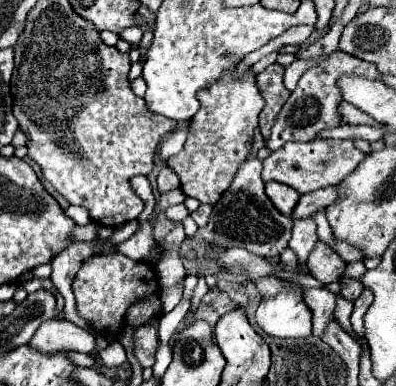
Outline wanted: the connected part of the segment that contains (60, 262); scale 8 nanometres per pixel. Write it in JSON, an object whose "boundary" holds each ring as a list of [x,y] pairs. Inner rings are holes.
{"boundary":[[[97,241],[69,245],[63,253],[59,253],[51,261],[51,267],[53,267],[51,281],[53,281],[55,289],[61,293],[65,300],[63,309],[65,319],[89,331],[94,337],[98,337],[99,333],[93,329],[93,326],[89,325],[89,322],[85,321],[77,313],[75,297],[72,290],[75,273],[79,271],[79,267],[83,265],[83,261],[87,261],[87,257],[91,257],[95,253],[101,253],[101,249],[97,249]]]}

